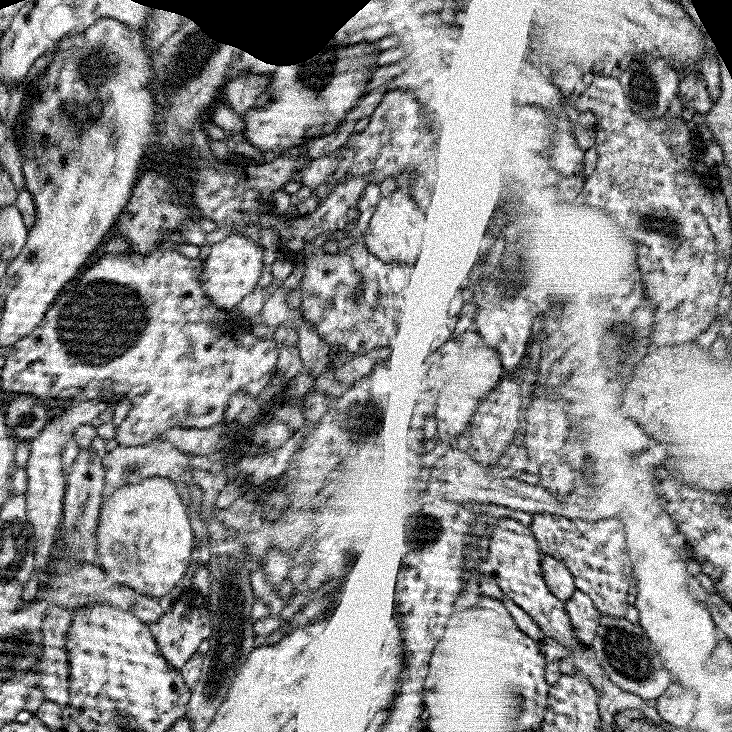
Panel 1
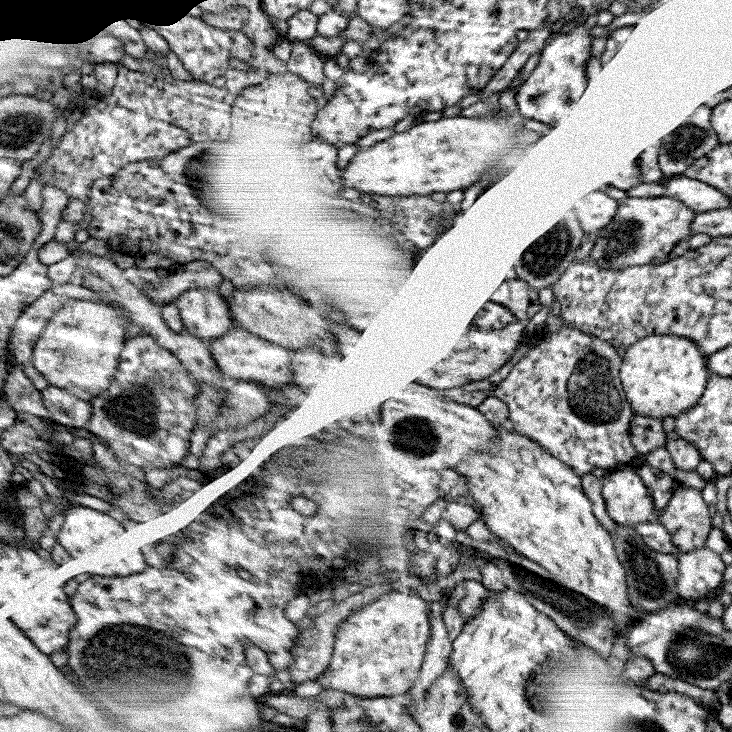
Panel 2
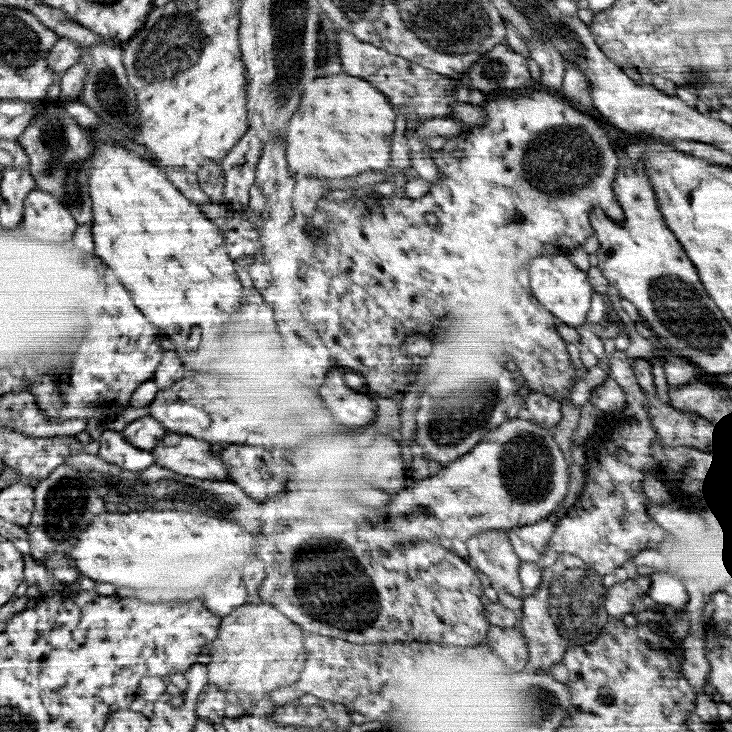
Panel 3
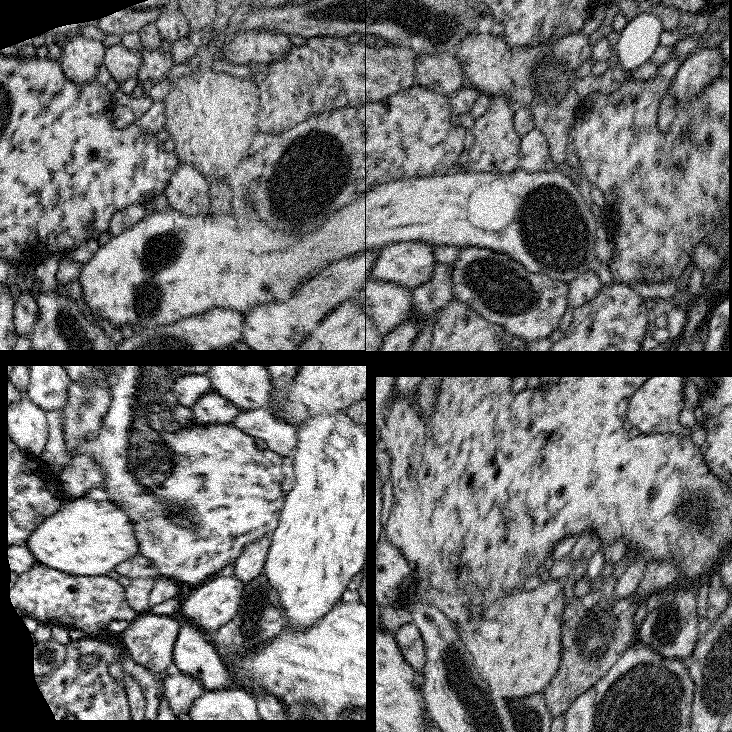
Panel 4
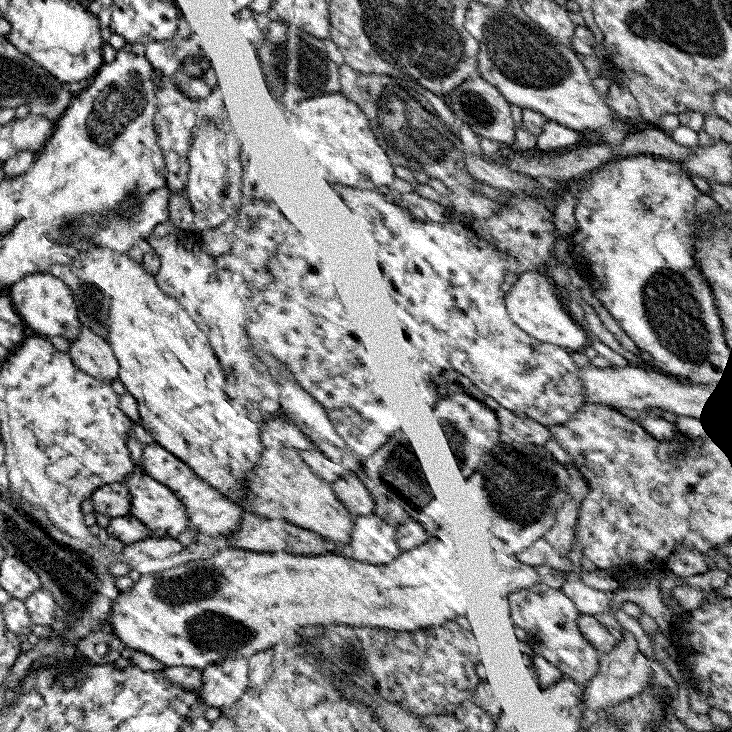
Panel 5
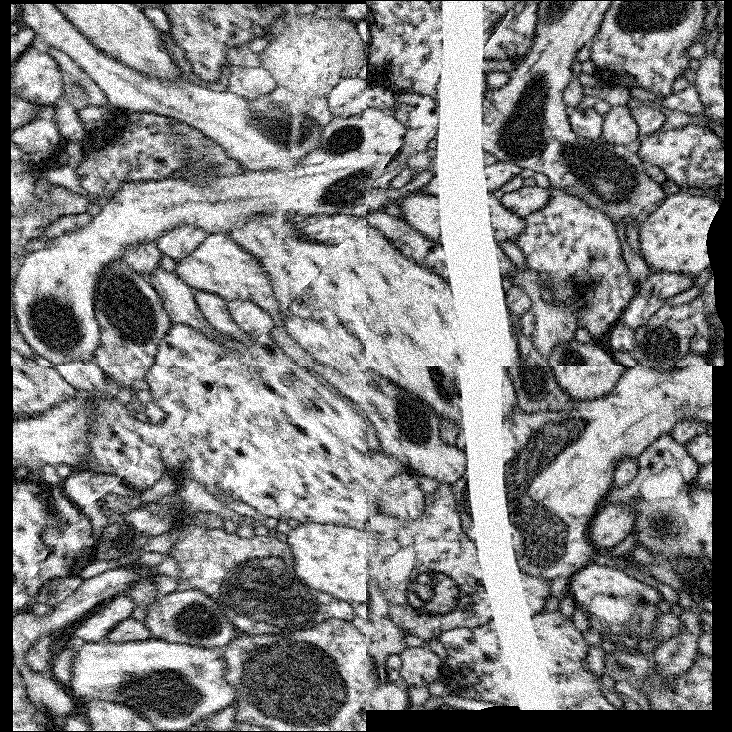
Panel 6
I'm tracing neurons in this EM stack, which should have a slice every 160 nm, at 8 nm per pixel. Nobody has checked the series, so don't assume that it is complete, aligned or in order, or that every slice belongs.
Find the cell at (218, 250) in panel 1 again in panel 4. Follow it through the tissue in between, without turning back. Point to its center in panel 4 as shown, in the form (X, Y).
(655, 407)

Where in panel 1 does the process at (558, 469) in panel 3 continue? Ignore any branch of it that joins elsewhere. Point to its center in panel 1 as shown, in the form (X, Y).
(398, 227)

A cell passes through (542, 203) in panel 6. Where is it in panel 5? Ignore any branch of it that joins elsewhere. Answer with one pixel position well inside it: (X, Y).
(113, 500)

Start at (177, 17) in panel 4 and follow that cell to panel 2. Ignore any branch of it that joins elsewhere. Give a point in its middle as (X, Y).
(280, 1)

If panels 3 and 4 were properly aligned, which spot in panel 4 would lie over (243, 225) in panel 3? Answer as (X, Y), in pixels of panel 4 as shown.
(394, 577)

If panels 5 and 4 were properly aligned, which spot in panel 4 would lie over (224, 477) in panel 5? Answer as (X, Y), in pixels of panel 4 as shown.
(315, 389)

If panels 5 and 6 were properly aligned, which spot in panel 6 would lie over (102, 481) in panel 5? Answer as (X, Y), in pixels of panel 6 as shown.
(525, 217)

